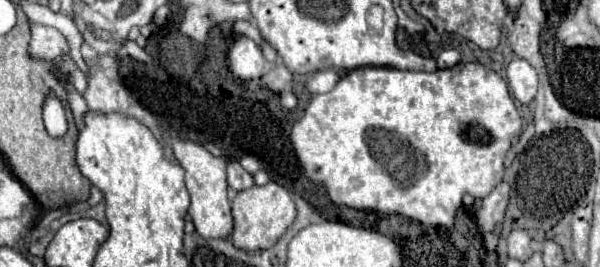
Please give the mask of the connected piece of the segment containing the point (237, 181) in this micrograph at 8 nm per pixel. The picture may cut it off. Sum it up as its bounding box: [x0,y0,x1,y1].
[227,161,255,191]

